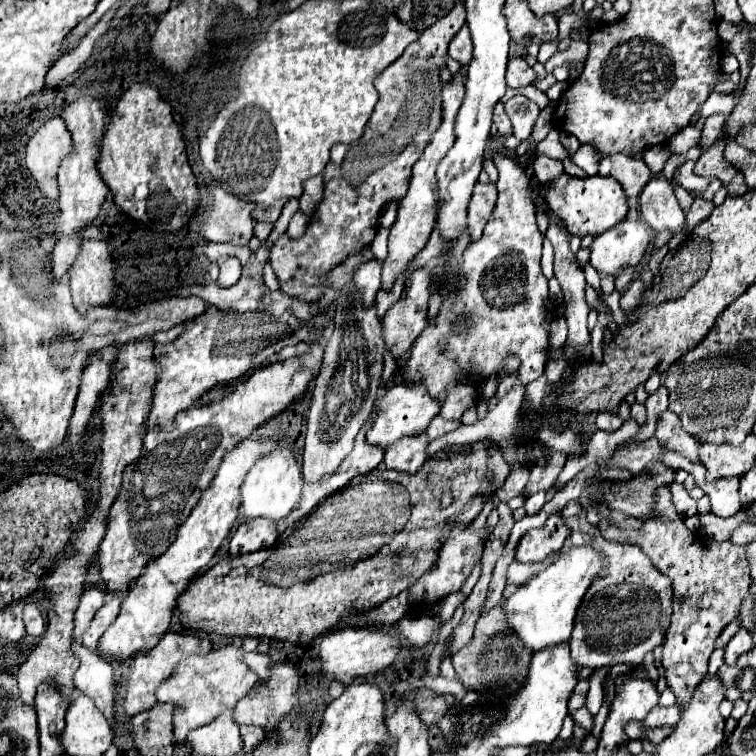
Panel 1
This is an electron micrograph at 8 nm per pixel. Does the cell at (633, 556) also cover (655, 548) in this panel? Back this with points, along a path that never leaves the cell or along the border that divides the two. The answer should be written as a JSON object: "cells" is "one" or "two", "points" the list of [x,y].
{"cells":"two","points":[[598,528],[601,535],[607,541],[639,546],[655,564],[655,567],[671,580],[673,612],[667,629]]}

